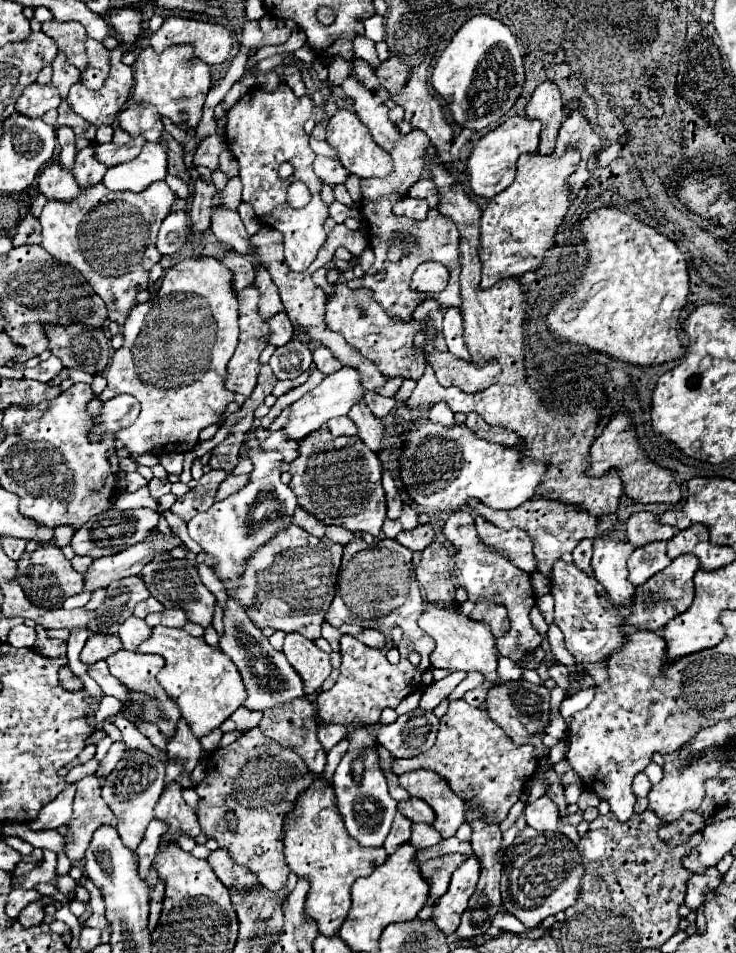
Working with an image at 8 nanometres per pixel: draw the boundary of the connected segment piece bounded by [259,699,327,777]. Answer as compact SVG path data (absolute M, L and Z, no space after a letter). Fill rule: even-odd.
M295 699L291 703L285 703L281 707L273 707L269 711L263 713L263 719L259 723L259 729L263 731L265 737L275 739L277 743L281 743L283 747L293 749L297 755L301 755L301 759L307 763L309 771L315 773L317 777L323 775L325 771L325 763L327 763L327 755L323 745L317 741L317 709L309 699Z

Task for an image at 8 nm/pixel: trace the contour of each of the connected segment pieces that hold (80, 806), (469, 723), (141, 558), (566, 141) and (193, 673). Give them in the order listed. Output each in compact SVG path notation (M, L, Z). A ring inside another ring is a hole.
M87 775L77 783L73 817L69 821L71 837L65 837L65 851L71 861L83 859L93 831L103 823L117 825L115 815L111 815L111 809L107 807L107 803L103 803L101 787L95 775Z
M463 699L449 703L447 713L441 717L435 745L419 757L397 759L397 763L393 763L393 773L401 775L421 767L439 773L463 801L473 803L475 811L467 811L467 819L483 815L491 823L501 823L507 817L511 805L519 801L529 779L537 771L531 743L511 743L507 733L491 721L485 709L471 707Z
M155 531L143 543L137 543L137 545L129 547L127 551L121 551L119 555L99 557L85 571L83 591L97 591L101 587L107 587L111 581L115 581L119 577L139 575L143 565L153 561L153 557L157 553L171 551L175 545L177 545L177 541L173 537L167 537L167 535L161 535Z
M573 109L569 113L569 117L563 121L561 129L559 129L559 137L557 137L557 147L555 153L561 155L565 145L573 145L577 147L577 151L581 153L581 163L577 167L577 173L569 179L571 191L573 195L583 187L585 179L579 177L579 173L587 167L589 157L593 157L599 149L601 149L601 137L595 133L593 125L587 121L587 117L581 113L581 109ZM579 177L579 179L577 179Z
M153 627L151 637L137 647L139 653L157 653L165 659L165 667L157 679L171 699L177 701L181 717L189 723L197 737L203 737L211 729L219 727L237 707L247 699L241 675L237 667L223 655L221 649L205 643L203 637L193 637L183 629Z

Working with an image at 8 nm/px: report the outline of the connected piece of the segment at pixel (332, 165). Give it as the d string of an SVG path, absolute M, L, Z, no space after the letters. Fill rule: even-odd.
M317 157L315 159L315 173L319 173L319 177L327 183L327 185L337 185L337 183L345 183L349 171L333 159L327 157Z

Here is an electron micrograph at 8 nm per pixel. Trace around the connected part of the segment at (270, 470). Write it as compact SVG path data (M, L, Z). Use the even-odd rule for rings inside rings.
M251 449L251 461L253 461L255 467L253 467L253 471L249 475L249 483L241 491L229 495L223 501L213 503L207 511L195 515L187 523L189 537L193 541L197 541L207 555L211 555L215 559L213 573L223 585L241 583L241 571L247 565L247 559L251 559L253 551L257 551L259 545L265 545L267 541L271 541L271 537L275 533L279 533L281 529L289 527L291 521L293 521L291 519L293 511L297 509L297 499L295 499L293 491L279 481L281 471L279 471L277 463L283 461L283 457L279 453L275 453L275 451ZM265 493L269 493L271 497L275 497L279 501L279 509L275 509L275 515L273 515L273 525L263 523L263 521L255 523L251 519L251 509L257 505L259 497L265 495Z

